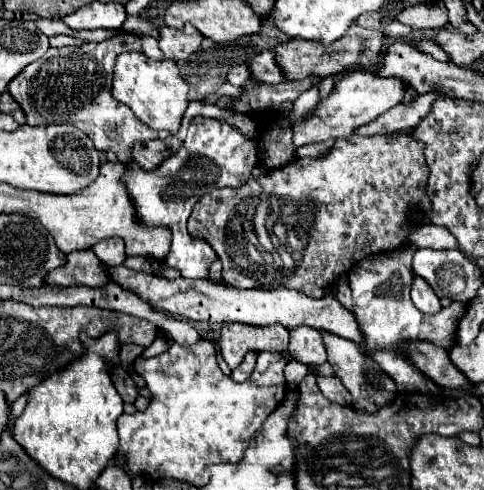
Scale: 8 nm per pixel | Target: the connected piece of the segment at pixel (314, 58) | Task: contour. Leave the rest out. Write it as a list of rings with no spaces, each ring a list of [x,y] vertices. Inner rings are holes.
[[[350,27],[348,35],[342,35],[336,39],[336,43],[330,45],[320,45],[320,43],[310,43],[310,41],[286,41],[274,49],[276,63],[280,63],[284,75],[288,81],[300,81],[312,75],[328,77],[328,75],[338,75],[346,67],[352,65],[362,65],[362,67],[374,67],[380,57],[382,57],[382,31],[372,31],[372,29],[362,29],[362,27]]]

